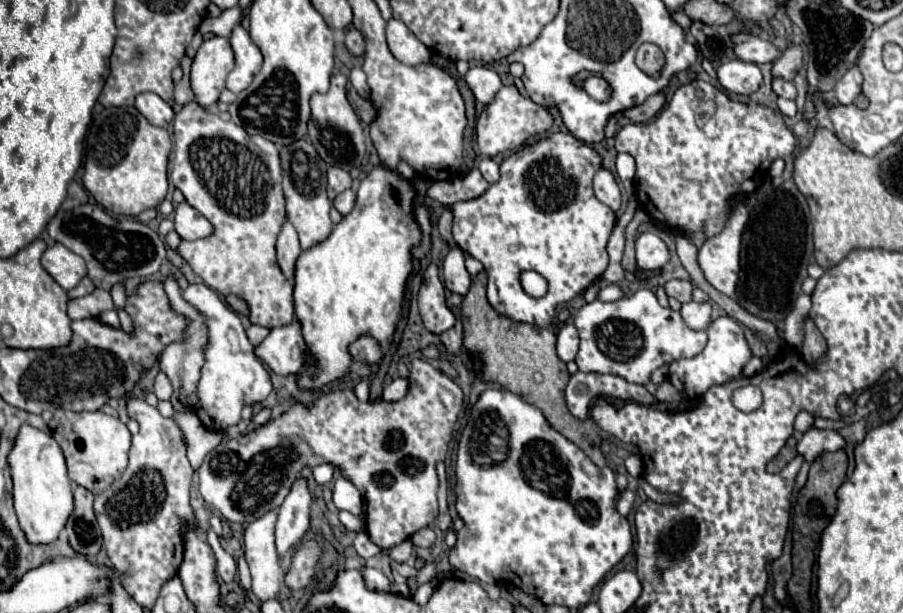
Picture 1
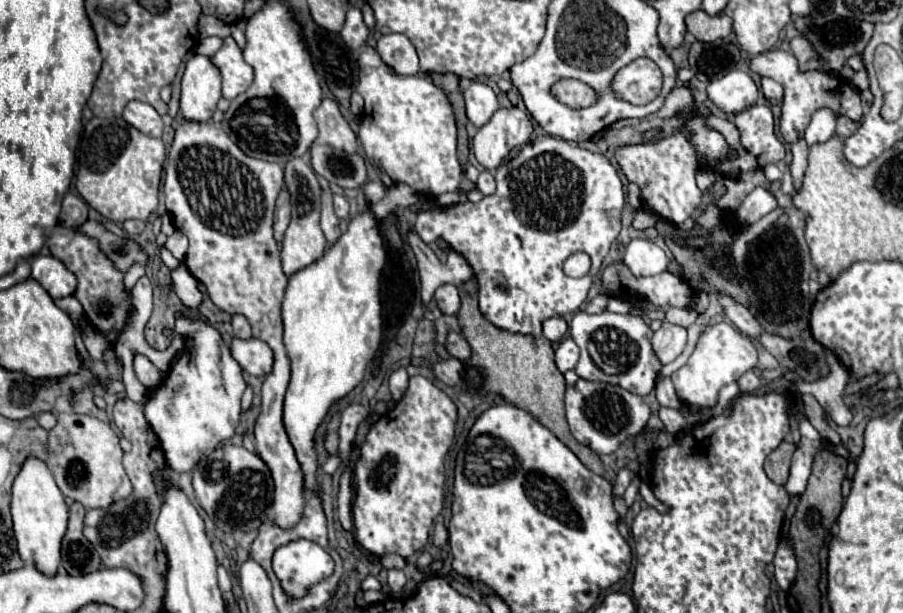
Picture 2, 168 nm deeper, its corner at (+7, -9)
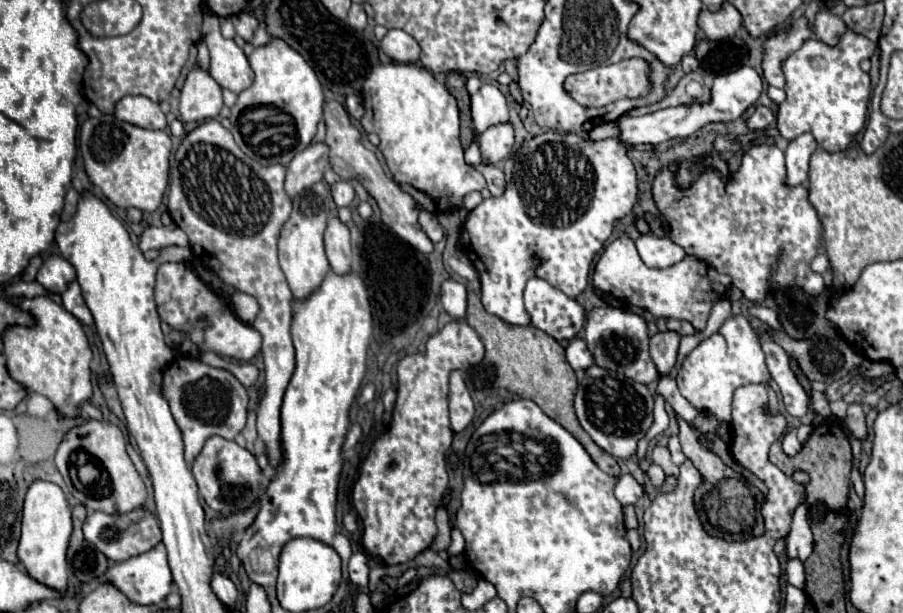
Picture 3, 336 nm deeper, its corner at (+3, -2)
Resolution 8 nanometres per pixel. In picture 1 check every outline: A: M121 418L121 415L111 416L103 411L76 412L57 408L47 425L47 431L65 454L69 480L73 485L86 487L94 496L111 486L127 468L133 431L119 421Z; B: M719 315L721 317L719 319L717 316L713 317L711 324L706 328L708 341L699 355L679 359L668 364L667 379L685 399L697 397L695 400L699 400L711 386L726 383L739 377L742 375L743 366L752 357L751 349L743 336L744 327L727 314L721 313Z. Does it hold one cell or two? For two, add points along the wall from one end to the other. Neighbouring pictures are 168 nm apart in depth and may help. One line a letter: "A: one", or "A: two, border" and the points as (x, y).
A: one
B: one

